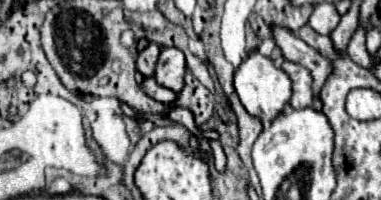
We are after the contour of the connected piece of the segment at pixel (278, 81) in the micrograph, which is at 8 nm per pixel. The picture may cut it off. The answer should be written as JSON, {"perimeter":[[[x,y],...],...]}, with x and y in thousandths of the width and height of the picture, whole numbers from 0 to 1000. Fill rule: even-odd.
{"perimeter":[[[661,250],[651,270],[651,290],[630,320],[630,340],[614,360],[614,440],[619,440],[640,540],[661,580],[677,580],[688,610],[714,610],[740,560],[745,520],[761,500],[761,470],[766,470],[756,370],[745,350],[724,340],[703,280],[677,270],[677,250]]]}

